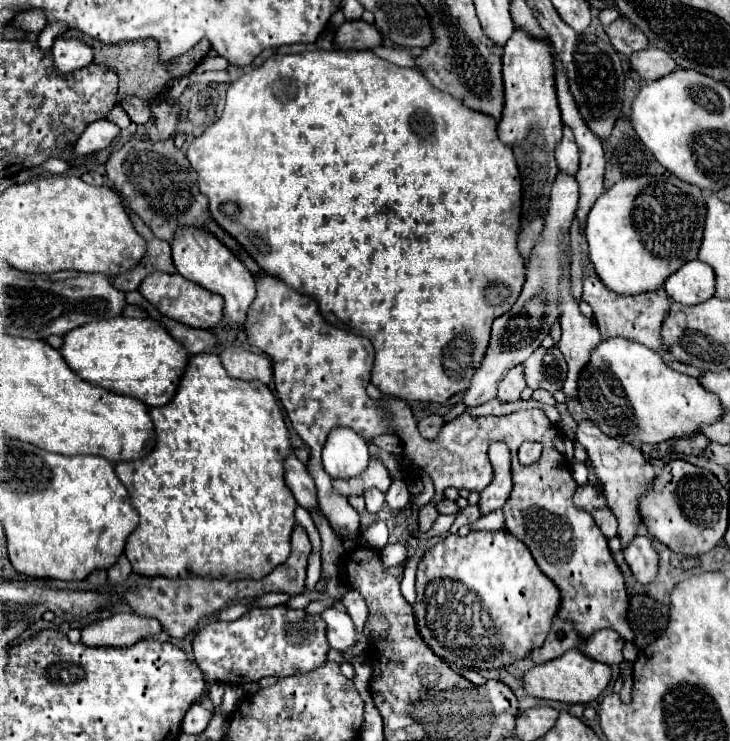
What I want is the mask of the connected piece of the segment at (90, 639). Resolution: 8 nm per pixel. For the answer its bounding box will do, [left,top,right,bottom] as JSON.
[81,612,161,646]

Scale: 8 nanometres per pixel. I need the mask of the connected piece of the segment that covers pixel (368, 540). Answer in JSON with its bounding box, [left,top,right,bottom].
[363,522,389,550]

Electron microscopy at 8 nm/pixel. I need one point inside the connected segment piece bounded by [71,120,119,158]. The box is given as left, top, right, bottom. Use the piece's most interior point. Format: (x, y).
(98, 135)

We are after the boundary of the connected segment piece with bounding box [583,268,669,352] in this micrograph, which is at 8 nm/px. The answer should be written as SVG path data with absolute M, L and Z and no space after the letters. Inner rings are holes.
M589 268L589 270L585 270L585 278L583 278L583 300L593 308L593 318L595 318L599 332L601 332L601 338L625 336L625 338L631 338L635 342L645 344L647 348L661 352L663 342L661 342L659 330L663 324L663 318L669 312L669 298L663 288L653 290L653 292L635 294L635 296L615 294L611 290L607 290L601 284L601 280L597 278L597 274L593 272L593 268Z

